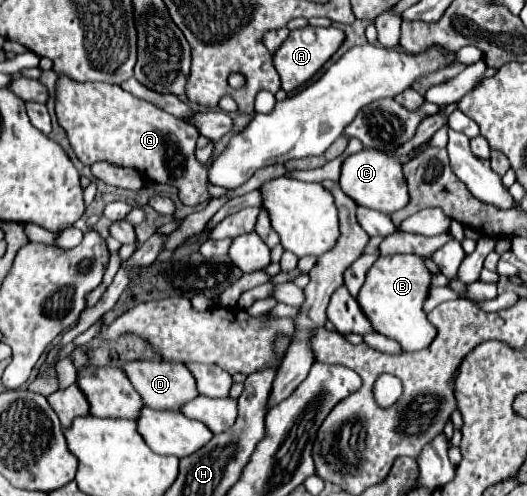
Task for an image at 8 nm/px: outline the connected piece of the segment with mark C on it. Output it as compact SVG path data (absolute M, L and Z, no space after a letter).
M360 150L360 152L352 154L350 158L346 158L346 162L342 164L340 188L356 204L384 212L384 214L398 212L402 208L406 208L406 204L410 202L408 186L406 186L404 174L402 174L402 164L396 158L392 158L390 154L380 152L380 150Z

